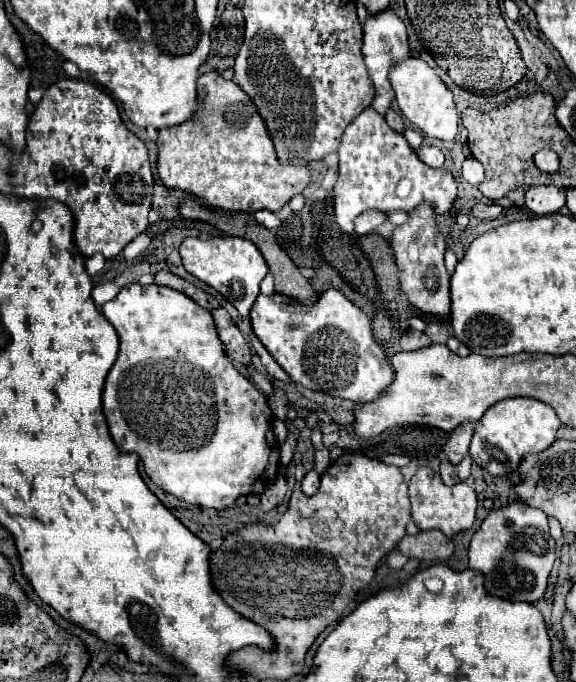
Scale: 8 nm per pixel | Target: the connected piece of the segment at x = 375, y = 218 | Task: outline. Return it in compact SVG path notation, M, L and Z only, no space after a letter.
M367 210L367 212L363 212L361 216L357 216L357 218L355 218L355 232L357 232L359 236L363 236L363 234L373 232L375 228L379 228L385 220L387 220L385 212Z

